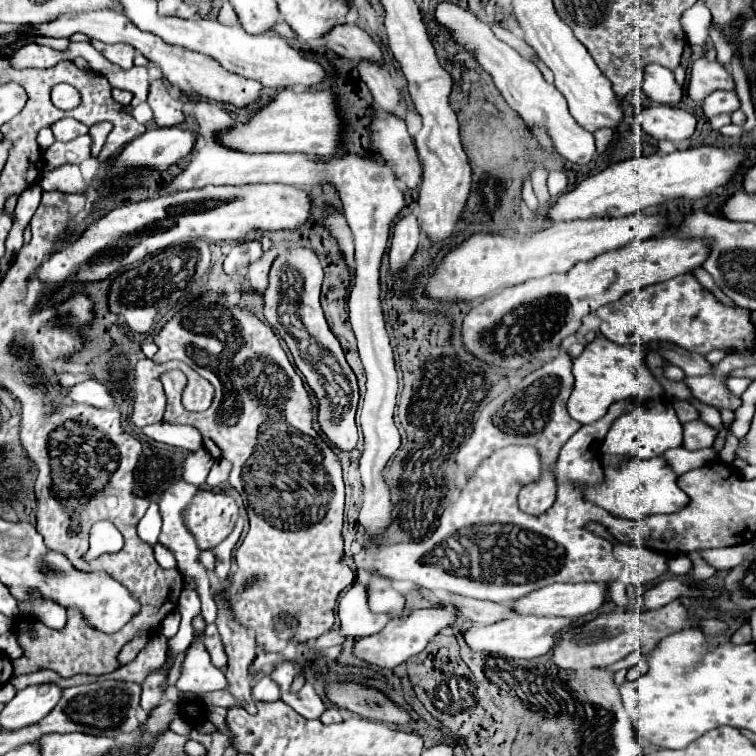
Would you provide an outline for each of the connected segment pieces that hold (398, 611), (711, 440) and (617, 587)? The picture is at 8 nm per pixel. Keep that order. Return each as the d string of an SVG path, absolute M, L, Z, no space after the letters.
M361 571L361 575L367 587L367 603L371 613L387 613L391 619L403 617L405 597L393 589L391 579L367 571Z
M695 419L683 425L685 433L683 433L683 447L689 451L697 451L697 449L707 449L715 445L717 439L717 429L705 425L703 421Z
M620 580L607 583L610 599L618 606L625 609L626 590Z

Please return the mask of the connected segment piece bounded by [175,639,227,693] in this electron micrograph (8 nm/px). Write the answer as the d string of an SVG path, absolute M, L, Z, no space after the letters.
M195 639L191 643L181 667L181 677L175 683L175 687L179 691L193 691L193 693L219 691L227 687L225 675L221 675L221 671L211 665L209 653L205 651L201 639Z

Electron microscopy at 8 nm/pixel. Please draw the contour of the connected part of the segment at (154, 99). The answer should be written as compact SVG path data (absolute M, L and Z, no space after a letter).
M161 79L151 81L147 103L153 109L155 123L159 127L173 127L173 125L185 121L185 115L181 111L183 103L179 99L171 97L171 93L167 91L167 87L165 87L165 83Z

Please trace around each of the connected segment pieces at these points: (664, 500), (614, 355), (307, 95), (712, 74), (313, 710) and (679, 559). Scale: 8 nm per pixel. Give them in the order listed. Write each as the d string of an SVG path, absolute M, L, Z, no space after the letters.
M631 459L619 469L607 469L603 485L589 487L585 491L585 497L593 501L595 505L607 509L615 517L627 517L627 519L645 519L655 513L673 513L687 505L687 495L677 487L677 475L671 471L671 467L661 459Z
M597 337L585 347L585 351L573 361L575 387L567 403L569 415L579 423L591 423L601 419L609 405L627 397L637 397L641 401L661 397L663 389L645 365L647 349L643 345L617 345L605 337Z
M279 91L267 105L255 111L247 121L227 127L215 135L215 141L239 153L307 153L329 157L337 153L341 119L337 117L335 97L329 91Z
M705 57L695 59L693 69L691 69L687 95L695 103L701 103L715 89L733 89L731 73L725 71L725 67L721 67L717 61L711 63Z
M307 683L299 693L283 693L281 699L291 709L295 709L301 717L307 717L307 719L319 719L321 713L325 711L325 705L319 699L319 695L315 693L311 683Z
M667 555L667 567L669 567L669 573L675 577L685 575L691 569L691 559L683 555Z

